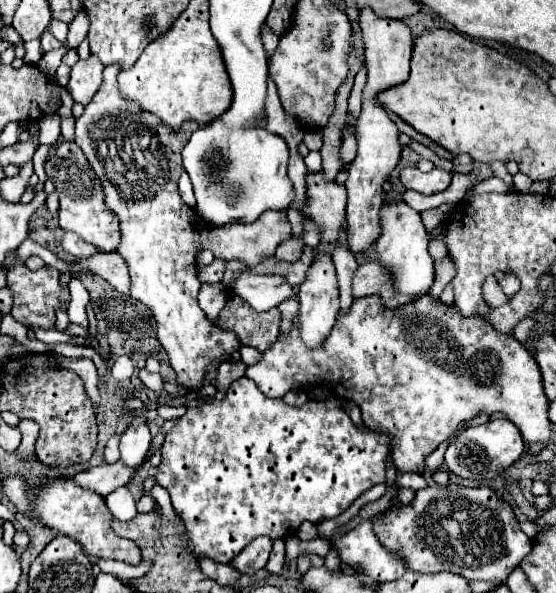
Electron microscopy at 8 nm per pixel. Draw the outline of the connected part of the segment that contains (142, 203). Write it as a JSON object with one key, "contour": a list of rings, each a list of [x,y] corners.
{"contour":[[[108,65],[104,69],[102,87],[88,103],[82,117],[76,119],[76,145],[80,145],[92,171],[100,179],[108,211],[112,211],[120,221],[122,237],[120,237],[120,247],[116,247],[116,253],[126,261],[130,269],[130,279],[132,279],[130,297],[144,303],[154,313],[154,319],[158,323],[160,343],[166,349],[170,365],[178,375],[178,383],[182,383],[186,389],[198,391],[202,387],[204,367],[214,359],[226,361],[230,353],[238,349],[240,341],[236,335],[232,335],[232,331],[220,331],[198,307],[196,295],[200,289],[200,281],[196,277],[196,255],[204,249],[210,249],[216,257],[225,261],[240,259],[250,267],[256,267],[256,263],[264,261],[274,253],[278,243],[286,241],[292,235],[290,223],[286,221],[286,211],[266,211],[260,219],[256,219],[250,225],[232,223],[224,227],[208,227],[192,207],[190,209],[186,207],[186,203],[178,193],[178,177],[182,173],[180,151],[190,139],[192,131],[198,129],[198,123],[186,121],[178,131],[170,131],[156,117],[136,107],[136,103],[120,97],[116,83],[118,71],[120,71],[118,65],[116,67]]]}

